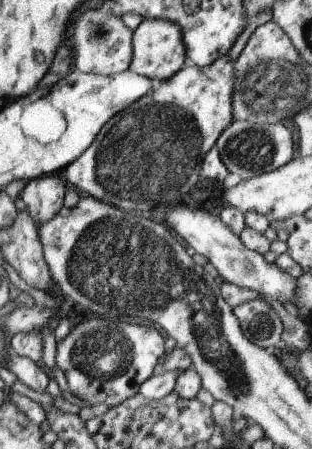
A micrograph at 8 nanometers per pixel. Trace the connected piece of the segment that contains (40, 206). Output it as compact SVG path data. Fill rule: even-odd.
M53 175L38 176L21 189L20 198L25 211L36 226L49 222L61 208L67 185Z

